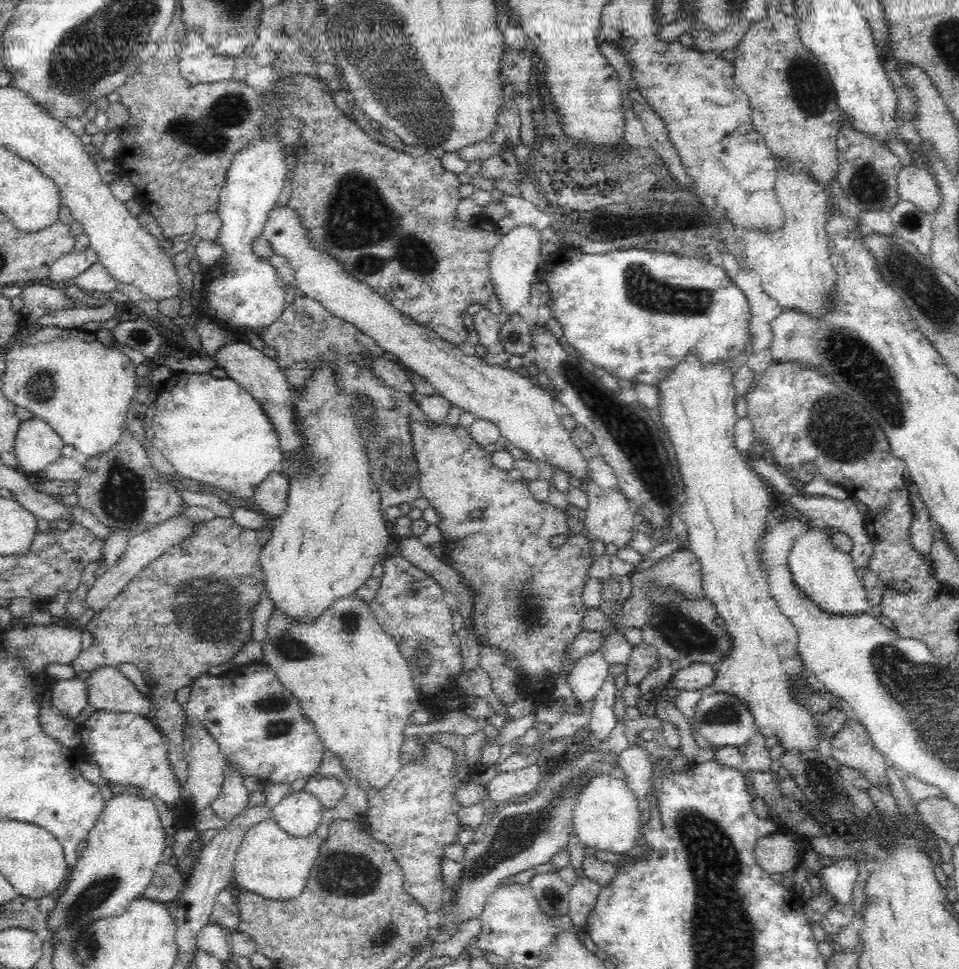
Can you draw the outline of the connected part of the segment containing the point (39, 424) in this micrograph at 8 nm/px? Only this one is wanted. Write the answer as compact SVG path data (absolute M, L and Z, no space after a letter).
M40 417L21 421L13 446L16 468L25 474L44 470L62 456L64 445L58 433Z

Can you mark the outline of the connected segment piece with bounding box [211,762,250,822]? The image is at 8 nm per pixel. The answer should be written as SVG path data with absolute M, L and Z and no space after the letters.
M230 762L226 764L225 779L216 800L211 804L212 812L224 821L233 821L241 815L249 802L249 792L244 787L244 778Z

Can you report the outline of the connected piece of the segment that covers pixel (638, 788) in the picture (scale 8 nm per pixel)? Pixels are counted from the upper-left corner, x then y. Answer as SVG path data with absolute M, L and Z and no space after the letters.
M630 745L620 754L619 767L626 773L627 787L639 800L652 788L652 763L655 758L643 746Z

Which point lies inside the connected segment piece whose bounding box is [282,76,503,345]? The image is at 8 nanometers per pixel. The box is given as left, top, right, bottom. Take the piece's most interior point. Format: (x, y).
(389, 219)

